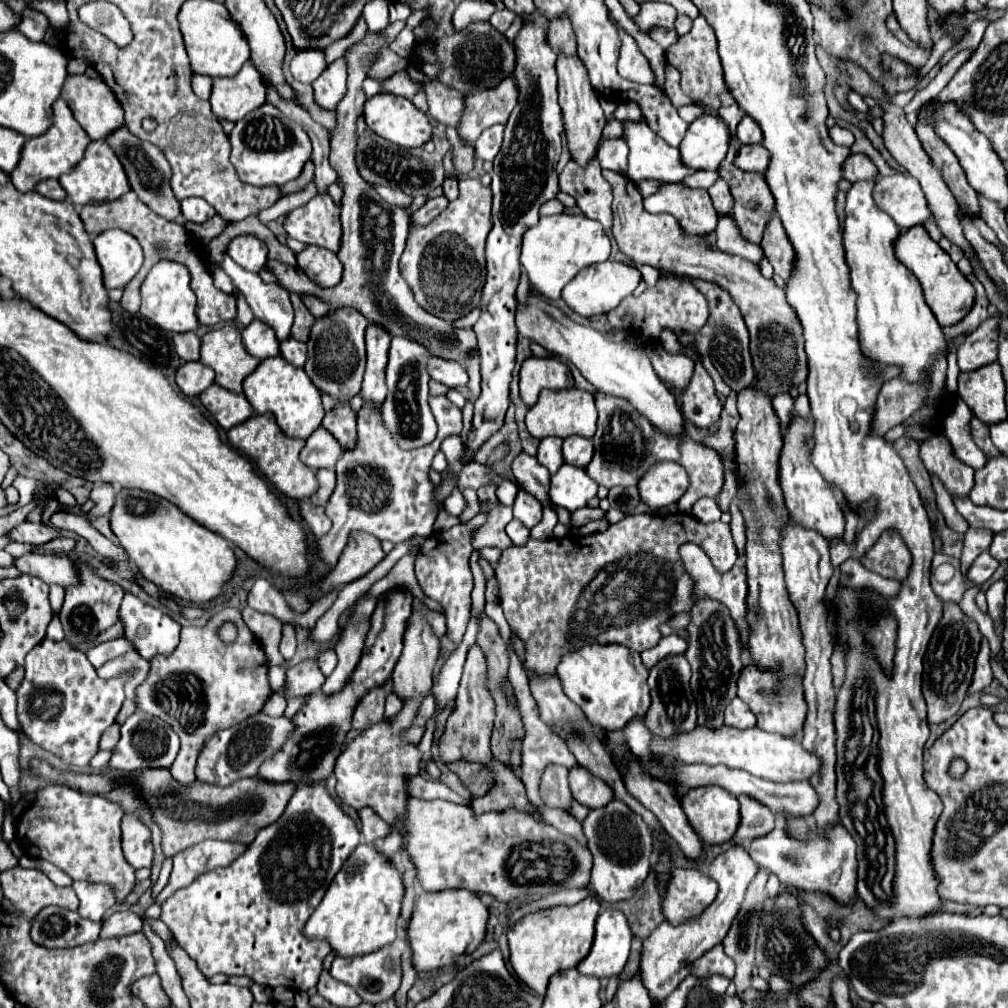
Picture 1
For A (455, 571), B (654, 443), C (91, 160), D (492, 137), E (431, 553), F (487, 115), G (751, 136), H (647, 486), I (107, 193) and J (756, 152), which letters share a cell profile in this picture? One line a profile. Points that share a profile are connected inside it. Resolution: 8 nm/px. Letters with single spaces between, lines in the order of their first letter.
A E
B
C I
D
F
G
H
J

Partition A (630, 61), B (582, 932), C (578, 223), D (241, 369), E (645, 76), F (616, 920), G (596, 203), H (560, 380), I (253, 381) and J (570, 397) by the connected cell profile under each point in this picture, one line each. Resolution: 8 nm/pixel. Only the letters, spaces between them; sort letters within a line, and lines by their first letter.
A E
B
C
D
F
G
H
I
J

